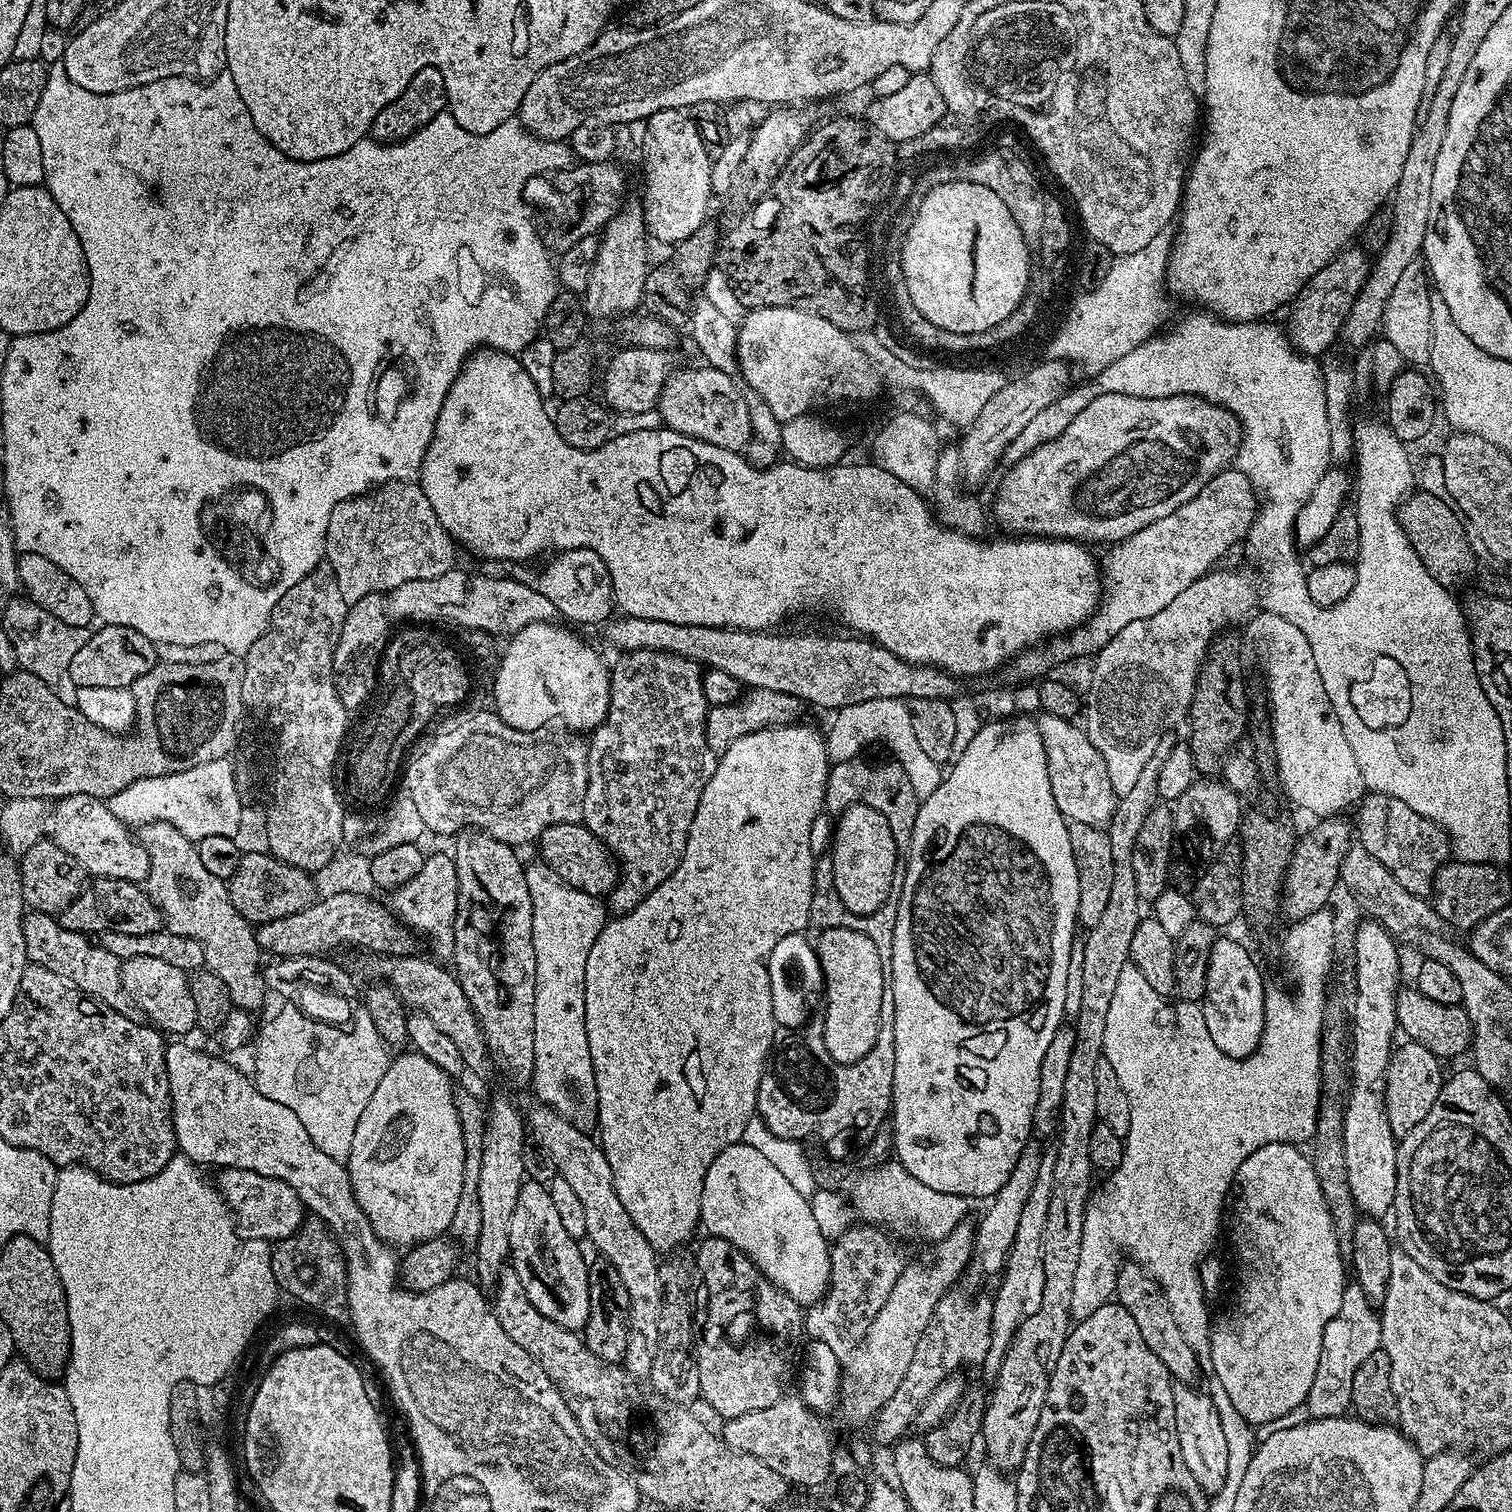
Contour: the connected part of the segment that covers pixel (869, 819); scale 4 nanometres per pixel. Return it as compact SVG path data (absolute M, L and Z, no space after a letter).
M852 804L849 808L843 809L835 817L836 833L832 836L832 877L834 886L838 890L838 898L846 910L850 910L859 916L874 916L879 912L880 907L889 903L891 894L894 892L894 885L898 880L898 864L896 859L901 859L901 849L897 848L894 842L894 834L890 834L890 822L881 814L880 810L873 804Z

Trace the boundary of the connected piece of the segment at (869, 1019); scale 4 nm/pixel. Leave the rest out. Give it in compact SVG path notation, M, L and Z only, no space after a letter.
M828 926L817 938L814 944L814 951L818 962L821 964L821 974L823 976L822 997L828 1005L824 1008L824 1049L834 1058L834 1062L839 1064L853 1064L866 1054L874 1046L878 1038L880 1029L880 1019L882 1018L882 958L878 958L878 946L866 934L858 930L841 928L839 926Z

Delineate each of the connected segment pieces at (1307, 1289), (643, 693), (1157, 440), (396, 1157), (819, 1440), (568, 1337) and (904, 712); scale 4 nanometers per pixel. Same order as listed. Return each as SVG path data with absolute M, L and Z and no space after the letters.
M1267 1144L1242 1166L1238 1166L1238 1174L1234 1181L1234 1199L1230 1204L1230 1216L1232 1212L1232 1252L1236 1255L1236 1297L1232 1300L1232 1305L1212 1322L1212 1333L1210 1334L1210 1356L1212 1357L1211 1375L1214 1374L1215 1383L1226 1390L1230 1397L1230 1402L1234 1402L1234 1407L1238 1409L1238 1414L1246 1418L1248 1423L1259 1426L1266 1422L1274 1422L1274 1418L1282 1418L1282 1414L1290 1414L1294 1406L1305 1403L1310 1394L1310 1386L1314 1383L1314 1370L1318 1370L1318 1358L1322 1354L1322 1334L1326 1326L1338 1314L1338 1306L1342 1306L1342 1294L1346 1277L1346 1260L1340 1251L1340 1243L1336 1237L1336 1231L1330 1218L1330 1210L1326 1206L1326 1198L1322 1198L1322 1186L1318 1186L1318 1174L1314 1174L1314 1166L1307 1155L1300 1153L1301 1149L1294 1144Z
M654 650L624 652L621 657L621 660L616 665L613 663L610 668L610 702L606 718L594 729L587 741L588 781L586 782L584 815L582 817L584 827L589 828L608 847L609 852L615 854L621 861L623 861L622 859L632 860L632 880L621 879L607 897L606 908L613 917L624 916L630 910L634 910L634 906L638 906L638 902L642 902L655 888L662 886L662 882L666 882L666 878L670 878L670 874L674 874L674 870L678 870L678 862L682 862L682 854L686 850L686 838L690 826L694 822L694 814L698 810L702 790L706 786L706 782L710 782L718 759L717 753L710 750L704 733L710 706L706 702L706 694L702 694L701 665L694 660L671 656L669 652L655 652Z
M1101 394L1058 438L1038 446L1007 469L996 492L996 520L1008 531L1005 533L1016 538L1125 540L1150 522L1174 514L1178 506L1198 495L1210 478L1229 467L1239 453L1241 435L1236 415L1201 396L1134 398Z
M408 1050L397 1055L389 1063L386 1074L382 1074L382 1082L378 1082L370 1102L366 1102L366 1110L362 1110L362 1118L358 1118L358 1126L354 1129L354 1146L350 1146L350 1158L346 1162L346 1167L352 1183L352 1193L358 1206L362 1206L366 1218L370 1218L370 1226L374 1226L378 1238L382 1238L386 1244L393 1246L420 1244L423 1240L433 1240L435 1236L443 1236L451 1229L454 1222L454 1210L458 1207L458 1197L462 1195L462 1178L464 1177L462 1122L458 1122L458 1110L454 1106L453 1081L437 1064L430 1062L430 1058L426 1058L418 1050Z
M785 1394L766 1410L750 1410L738 1418L724 1420L722 1437L735 1451L745 1452L780 1474L789 1485L816 1488L832 1472L832 1436L821 1417L803 1403L799 1395Z
M505 1267L501 1271L494 1285L494 1291L496 1291L494 1311L498 1322L502 1322L502 1330L506 1330L506 1334L510 1334L510 1338L514 1338L514 1342L518 1342L518 1346L522 1346L522 1350L526 1350L526 1354L530 1354L530 1358L534 1358L534 1362L538 1362L538 1366L542 1366L542 1370L546 1370L549 1378L559 1386L560 1392L566 1398L566 1406L570 1406L570 1414L574 1414L574 1422L578 1422L578 1426L582 1426L582 1434L586 1434L593 1442L604 1440L602 1455L605 1460L618 1466L630 1463L632 1448L628 1445L628 1440L624 1435L627 1434L628 1427L632 1424L634 1407L628 1400L627 1380L623 1377L623 1367L599 1360L584 1345L584 1338L580 1332L571 1332L568 1328L558 1326L558 1322L550 1322L550 1318L546 1318L546 1314L538 1314L534 1302L530 1302L530 1298L526 1298L526 1290L522 1290L522 1282L512 1267Z
M874 698L874 702L854 702L854 706L846 706L835 713L832 725L826 728L824 745L829 765L853 759L852 744L885 744L892 751L891 759L906 770L906 778L910 778L910 786L914 786L914 794L925 800L938 790L942 779L941 765L934 762L922 751L918 737L914 734L914 726L910 722L910 710L907 703L894 698Z

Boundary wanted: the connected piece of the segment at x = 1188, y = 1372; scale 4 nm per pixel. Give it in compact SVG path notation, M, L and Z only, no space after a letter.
M1121 1263L1116 1273L1115 1299L1126 1310L1130 1310L1138 1330L1142 1330L1142 1338L1146 1338L1146 1346L1150 1346L1150 1350L1154 1350L1154 1354L1162 1358L1173 1379L1178 1382L1195 1381L1195 1376L1202 1372L1200 1357L1194 1354L1182 1330L1178 1330L1178 1322L1174 1322L1174 1314L1170 1310L1170 1302L1166 1302L1166 1294L1141 1264L1127 1263Z

